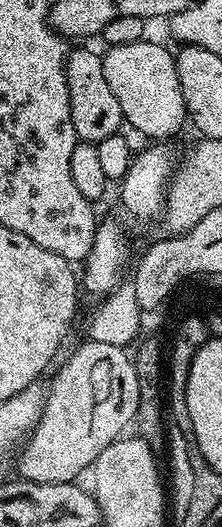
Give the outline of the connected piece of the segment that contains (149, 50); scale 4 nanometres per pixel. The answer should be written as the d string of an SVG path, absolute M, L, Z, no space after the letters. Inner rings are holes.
M147 38L130 45L108 47L102 55L102 73L122 105L124 122L133 127L148 141L168 141L180 131L188 119L188 110L182 97L182 85L178 85L178 69L175 54L160 43L148 43Z

